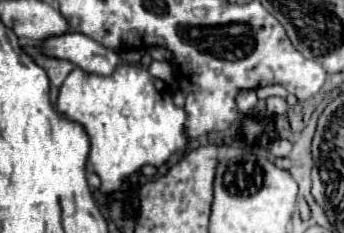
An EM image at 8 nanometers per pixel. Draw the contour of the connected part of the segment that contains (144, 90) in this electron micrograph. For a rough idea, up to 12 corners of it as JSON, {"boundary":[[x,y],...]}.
{"boundary":[[144,67],[74,69],[56,109],[100,193],[184,151],[184,109]]}

